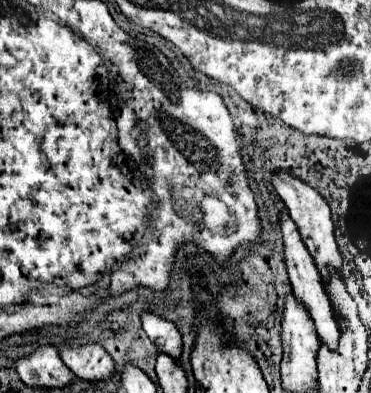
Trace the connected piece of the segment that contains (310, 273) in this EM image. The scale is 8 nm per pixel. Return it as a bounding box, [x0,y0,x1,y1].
[280,209,340,351]

